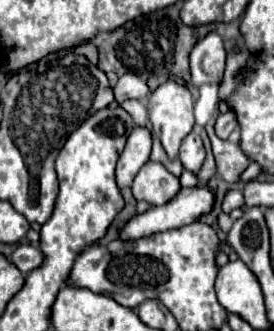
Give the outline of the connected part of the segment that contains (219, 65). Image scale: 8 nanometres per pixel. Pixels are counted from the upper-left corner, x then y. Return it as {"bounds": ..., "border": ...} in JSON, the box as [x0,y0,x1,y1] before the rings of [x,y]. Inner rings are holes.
{"bounds":[189,32,225,86],"border":[[[209,32],[201,38],[193,52],[189,54],[191,60],[191,82],[195,86],[201,84],[219,84],[225,72],[225,44],[217,32]]]}

